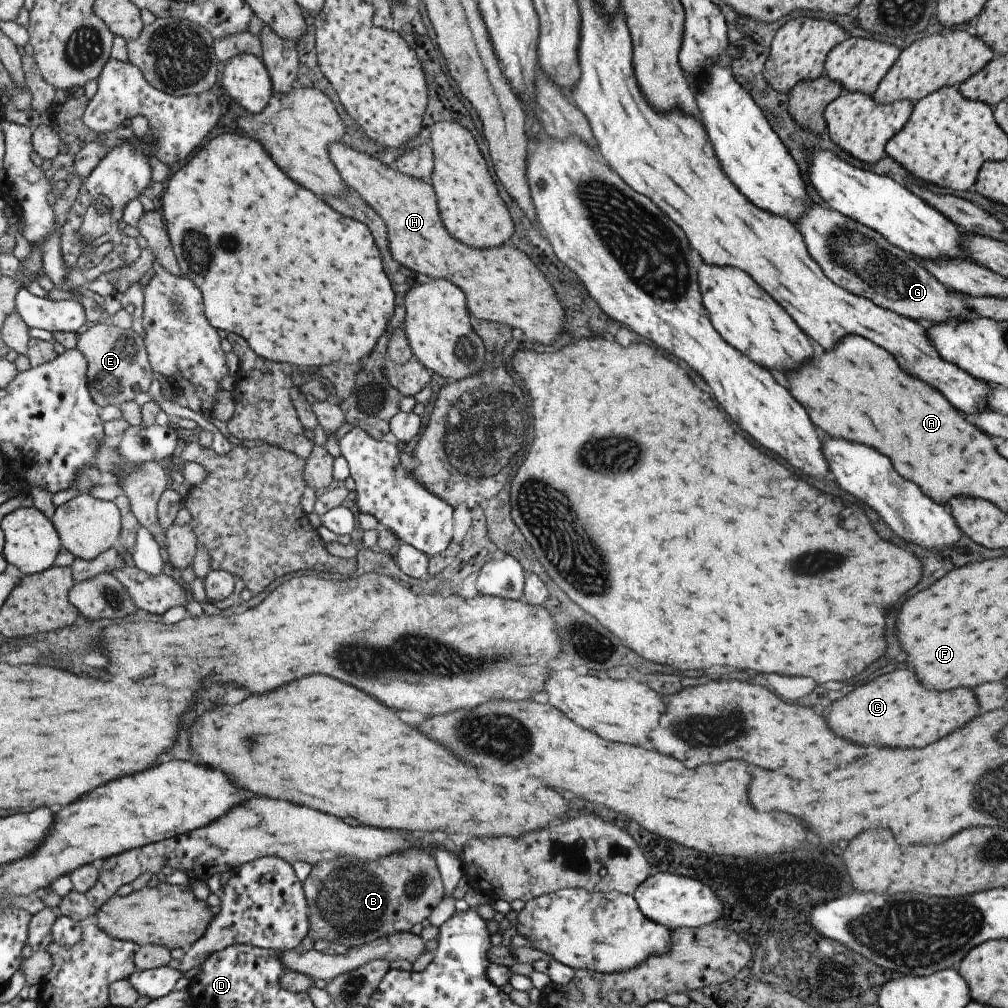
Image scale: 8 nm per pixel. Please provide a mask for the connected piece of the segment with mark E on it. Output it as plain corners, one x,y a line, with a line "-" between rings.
98,323
79,335
75,348
88,364
86,370
89,394
100,408
105,405
118,407
121,402
133,400
138,392
145,392
153,378
146,348
141,337
132,329
120,329
109,323

